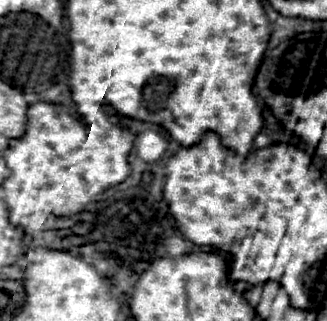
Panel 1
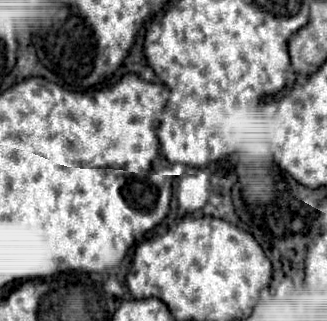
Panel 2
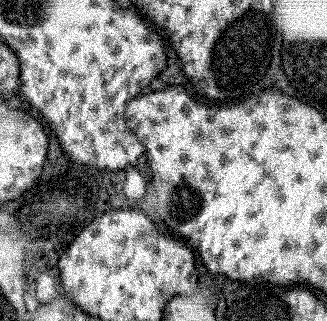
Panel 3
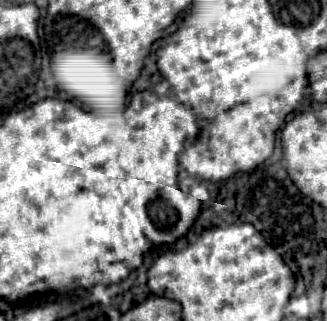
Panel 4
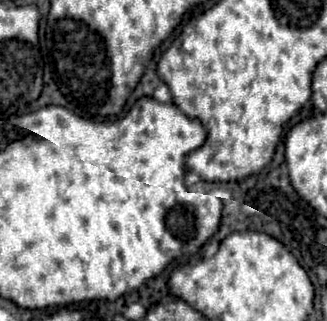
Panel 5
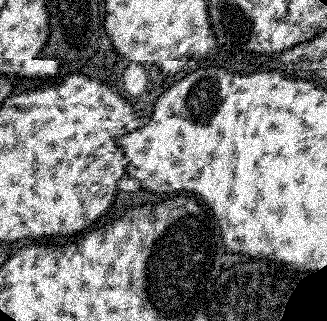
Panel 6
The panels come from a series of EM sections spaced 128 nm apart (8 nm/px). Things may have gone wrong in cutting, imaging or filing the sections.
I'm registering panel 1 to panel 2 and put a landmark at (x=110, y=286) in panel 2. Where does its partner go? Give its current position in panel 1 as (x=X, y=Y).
(x=45, y=97)

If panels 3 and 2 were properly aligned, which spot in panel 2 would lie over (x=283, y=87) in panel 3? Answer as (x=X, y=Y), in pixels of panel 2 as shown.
(x=31, y=84)

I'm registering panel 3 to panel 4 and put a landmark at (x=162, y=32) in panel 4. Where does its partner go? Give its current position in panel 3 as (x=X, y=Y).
(x=155, y=39)

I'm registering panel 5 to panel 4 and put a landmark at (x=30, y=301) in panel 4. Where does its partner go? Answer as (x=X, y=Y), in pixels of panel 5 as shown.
(x=36, y=303)

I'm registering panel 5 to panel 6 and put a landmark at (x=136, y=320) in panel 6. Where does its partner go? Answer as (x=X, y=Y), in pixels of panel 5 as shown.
(x=94, y=7)

